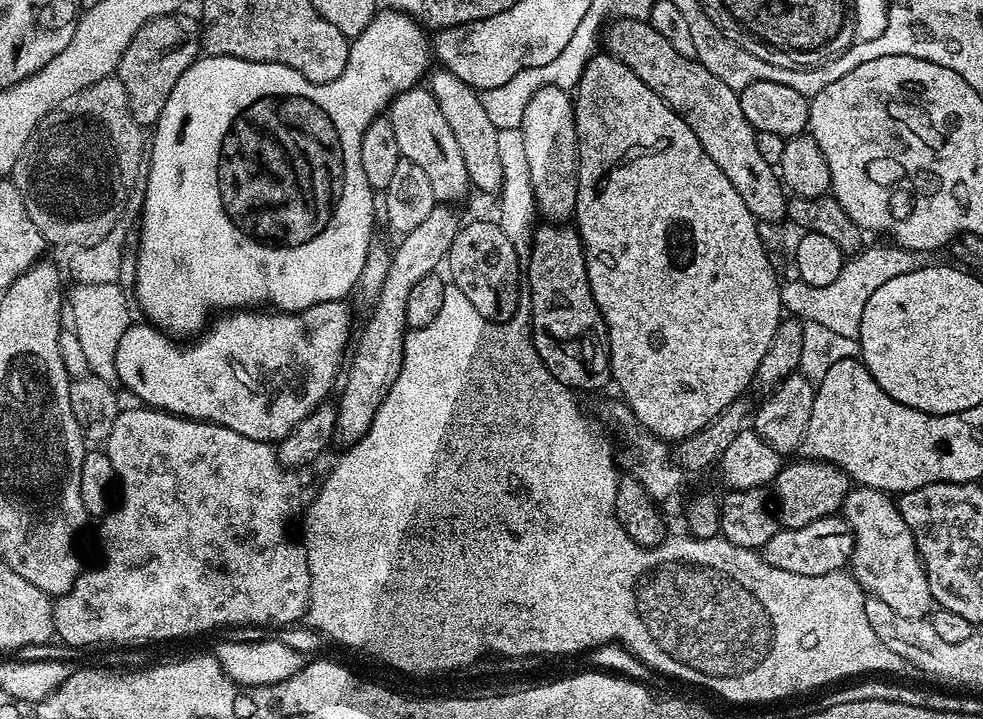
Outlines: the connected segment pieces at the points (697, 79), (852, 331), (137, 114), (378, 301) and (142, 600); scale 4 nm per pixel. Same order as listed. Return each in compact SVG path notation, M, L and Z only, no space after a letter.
M613 19L603 33L602 44L603 47L604 44L608 47L605 48L607 55L618 58L618 62L622 62L630 70L634 70L638 74L638 78L642 78L642 82L646 82L646 86L650 86L650 90L654 90L654 94L661 96L684 119L686 126L690 126L690 130L694 130L698 142L702 142L706 154L710 154L710 158L714 158L714 166L718 166L718 170L722 170L726 174L726 178L730 178L734 190L738 190L742 202L746 202L746 206L754 213L757 221L780 222L780 219L782 221L785 219L789 201L786 189L777 169L762 159L762 153L759 152L756 145L757 131L750 126L750 122L746 122L746 114L742 114L742 106L736 90L726 86L725 82L706 70L706 67L697 59L678 54L678 50L674 50L674 46L670 46L670 42L666 42L666 38L662 38L662 34L658 34L658 30L654 30L654 26L648 20Z
M884 242L877 248L865 247L854 256L845 259L842 274L830 282L830 286L810 286L798 278L784 280L780 286L780 302L785 313L807 322L818 322L818 326L826 326L834 330L834 334L842 334L842 338L859 340L862 326L862 310L866 310L866 302L870 302L870 294L874 290L890 282L890 278L898 278L898 274L910 274L919 268L928 267L930 260L923 252L915 252L902 248L892 242Z
M186 12L156 16L139 28L123 51L116 77L126 86L128 105L139 127L150 128L156 124L175 82L199 57L201 27Z
M437 206L414 230L399 237L400 245L392 252L386 282L382 284L382 290L371 305L372 317L365 324L357 342L355 339L346 364L346 375L339 389L341 392L336 404L335 435L344 439L345 445L355 444L368 433L378 406L386 398L394 378L398 378L404 353L404 338L410 331L406 322L406 301L410 289L414 282L433 275L439 269L436 267L445 263L450 246L462 227L462 220L456 217L456 210L452 206Z
M135 406L136 408L125 407L118 414L114 422L114 430L110 430L106 441L106 451L111 471L114 476L120 479L120 505L105 518L100 524L100 552L104 555L104 561L97 568L81 571L80 577L74 582L69 592L55 597L52 606L52 621L56 627L55 635L61 636L72 648L88 648L91 644L128 644L124 646L136 646L132 644L148 644L151 640L176 640L179 636L196 636L199 632L208 632L211 628L224 628L227 624L292 624L295 620L303 621L308 611L308 599L310 598L310 570L308 569L308 554L304 550L303 543L292 537L292 519L301 511L300 508L300 480L295 471L285 468L280 461L277 449L267 440L255 440L246 438L246 434L238 434L238 430L230 430L221 424L209 424L203 420L187 420L185 416L176 416L173 412L162 412L159 408L147 406Z

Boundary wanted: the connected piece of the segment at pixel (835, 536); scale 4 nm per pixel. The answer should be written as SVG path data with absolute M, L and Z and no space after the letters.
M833 514L801 528L781 527L774 534L774 538L764 544L762 557L765 563L778 570L790 570L790 574L817 576L841 571L851 561L854 545L855 538L843 515Z

